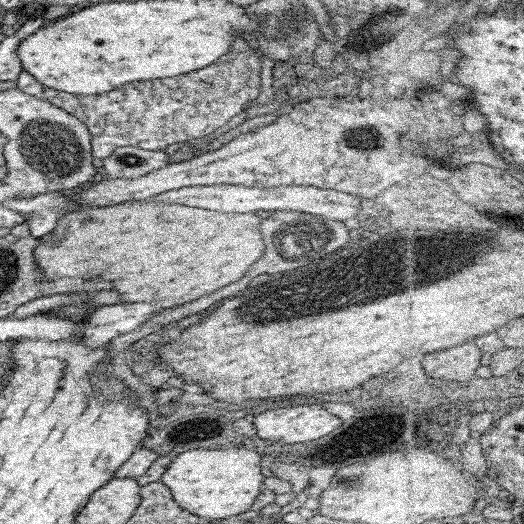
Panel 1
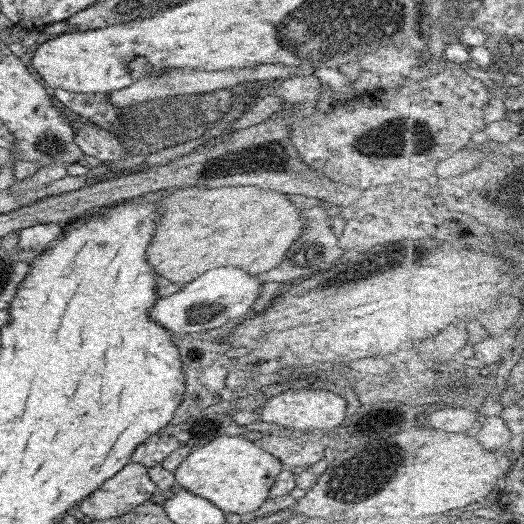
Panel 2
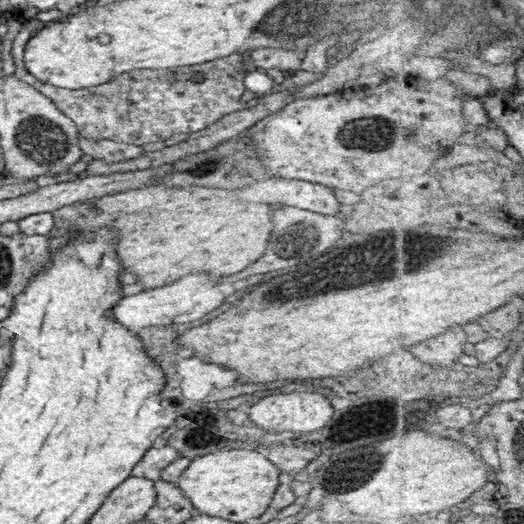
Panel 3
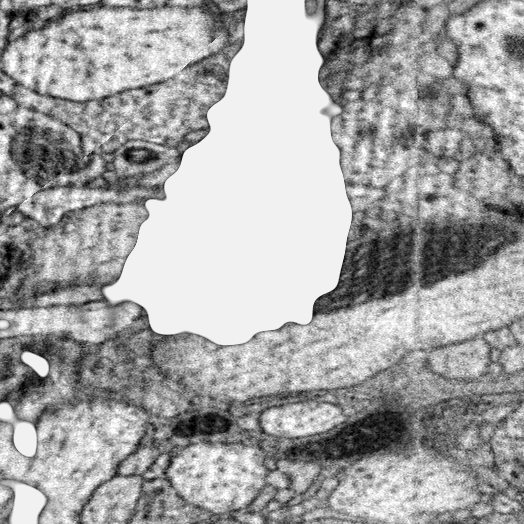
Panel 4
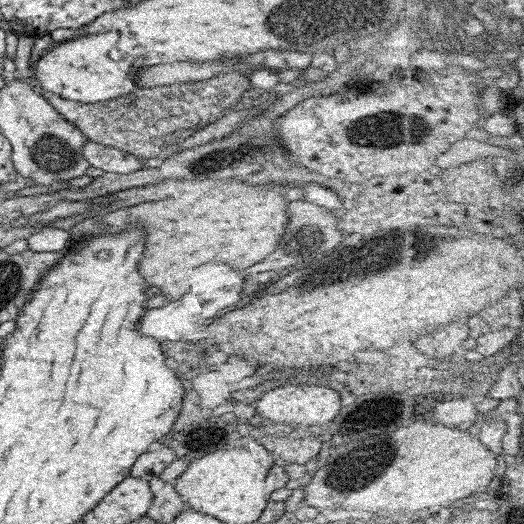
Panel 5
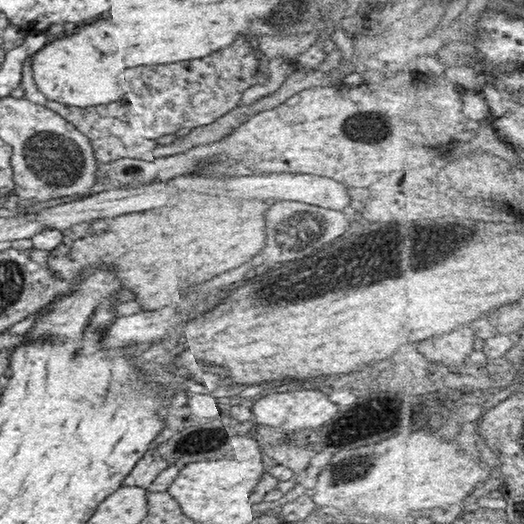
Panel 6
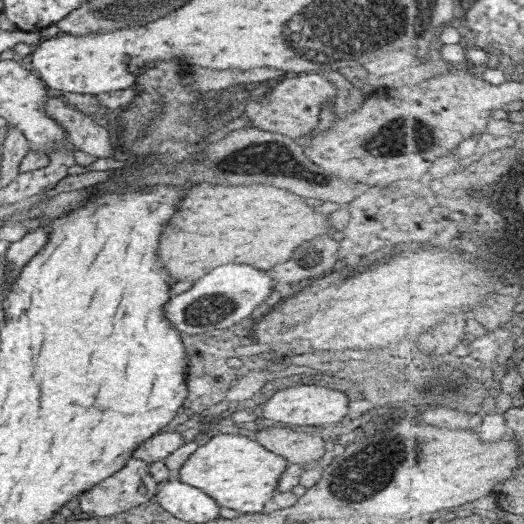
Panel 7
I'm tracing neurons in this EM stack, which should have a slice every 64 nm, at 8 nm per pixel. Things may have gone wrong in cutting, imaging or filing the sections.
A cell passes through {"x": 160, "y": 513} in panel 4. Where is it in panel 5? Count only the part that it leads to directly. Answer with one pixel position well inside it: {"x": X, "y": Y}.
{"x": 168, "y": 503}

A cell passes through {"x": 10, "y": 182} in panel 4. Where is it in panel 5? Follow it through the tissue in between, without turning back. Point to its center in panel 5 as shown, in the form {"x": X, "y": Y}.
{"x": 47, "y": 149}

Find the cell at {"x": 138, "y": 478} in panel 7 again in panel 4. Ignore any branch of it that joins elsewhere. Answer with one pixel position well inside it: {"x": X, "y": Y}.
{"x": 110, "y": 511}

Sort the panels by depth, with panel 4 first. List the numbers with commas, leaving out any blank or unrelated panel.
4, 1, 6, 3, 5, 2, 7

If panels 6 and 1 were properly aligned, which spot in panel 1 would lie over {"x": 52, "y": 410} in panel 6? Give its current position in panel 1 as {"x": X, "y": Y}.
{"x": 48, "y": 399}

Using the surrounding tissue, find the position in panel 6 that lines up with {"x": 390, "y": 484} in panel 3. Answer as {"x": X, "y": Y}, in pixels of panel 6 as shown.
{"x": 395, "y": 478}

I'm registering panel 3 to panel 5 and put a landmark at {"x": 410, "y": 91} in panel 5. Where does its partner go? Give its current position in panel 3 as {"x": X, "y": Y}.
{"x": 404, "y": 95}

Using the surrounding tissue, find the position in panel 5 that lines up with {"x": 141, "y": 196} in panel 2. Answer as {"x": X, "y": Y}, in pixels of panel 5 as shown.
{"x": 144, "y": 205}

